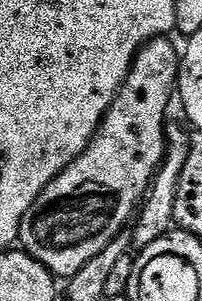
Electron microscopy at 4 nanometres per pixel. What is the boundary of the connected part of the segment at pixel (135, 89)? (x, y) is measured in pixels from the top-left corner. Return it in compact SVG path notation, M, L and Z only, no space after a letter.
M170 37L153 38L139 50L133 60L127 82L119 89L119 95L113 100L107 115L99 125L99 131L89 148L77 160L67 165L59 175L33 200L29 212L25 212L23 223L19 229L18 241L22 249L36 258L49 273L59 280L70 280L97 252L109 248L121 231L128 229L133 215L140 209L141 203L151 189L155 180L155 172L163 163L163 155L167 145L165 127L169 121L167 109L171 106L171 98L176 97L179 84L180 51L175 51Z

